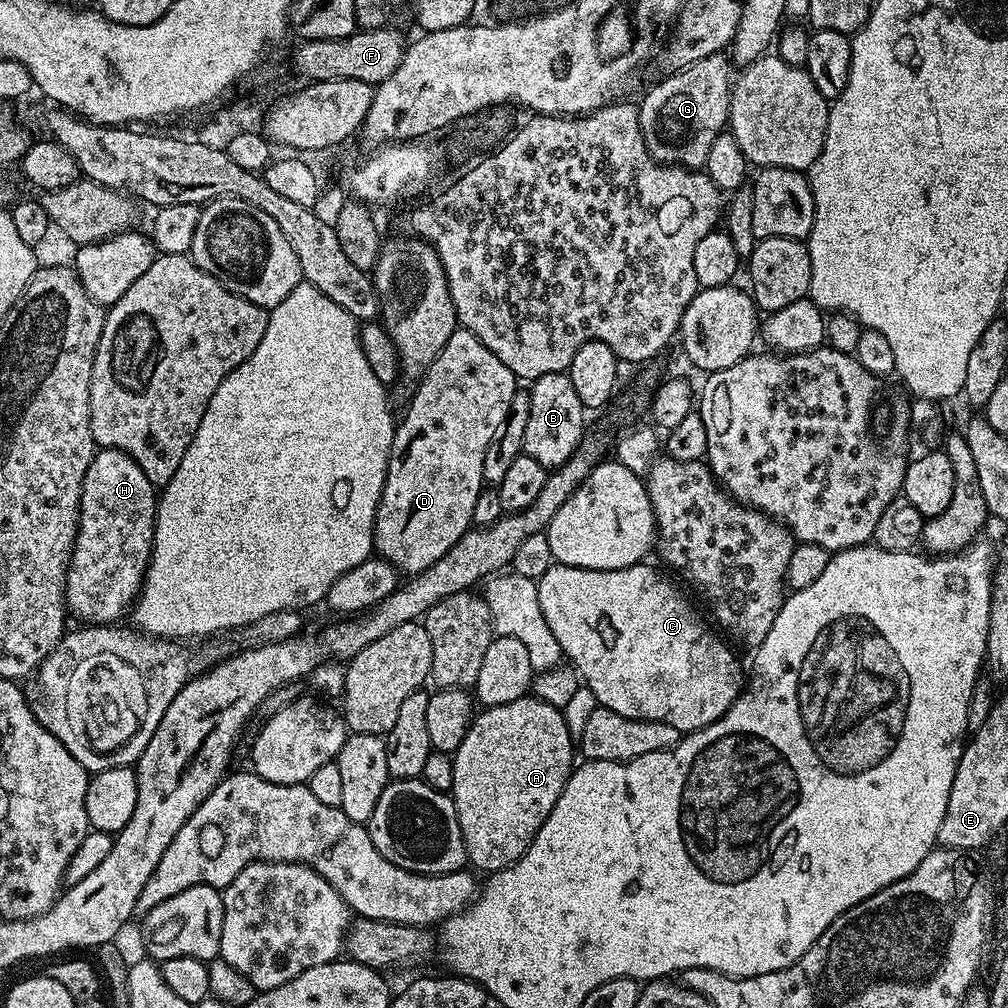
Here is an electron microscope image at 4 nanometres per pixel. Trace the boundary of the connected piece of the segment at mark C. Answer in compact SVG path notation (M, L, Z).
M648 562L631 564L629 568L618 570L586 570L553 563L552 568L546 570L546 574L542 574L542 578L536 581L536 589L538 590L538 606L542 606L542 618L546 618L546 626L550 626L550 634L558 638L558 646L566 660L573 665L568 664L578 673L579 679L593 691L599 707L609 708L614 714L624 715L628 719L666 723L674 726L674 730L687 734L697 732L698 729L710 726L715 720L722 718L722 714L730 710L730 706L740 697L745 687L746 672L745 669L744 672L740 669L739 658L719 640L721 637L715 631L708 632L707 626L700 621L699 614L688 605L687 598L658 569L651 568Z

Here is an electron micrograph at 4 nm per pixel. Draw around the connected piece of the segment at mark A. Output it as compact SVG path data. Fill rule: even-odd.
M532 694L517 695L514 702L484 708L481 713L481 716L479 713L473 719L452 756L454 786L450 795L458 814L458 826L462 830L468 855L467 863L473 864L473 869L481 868L484 874L491 874L509 868L532 845L532 839L538 834L542 822L546 822L550 810L554 810L554 802L558 802L574 771L574 739L567 729L563 711Z

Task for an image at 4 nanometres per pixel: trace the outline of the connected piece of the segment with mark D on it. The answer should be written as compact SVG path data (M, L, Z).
M457 327L456 333L450 338L450 342L446 342L446 346L442 346L442 354L438 354L438 358L434 358L434 362L424 371L424 375L420 377L415 388L416 393L413 394L412 401L409 402L408 409L404 412L404 417L401 420L399 417L396 424L392 449L388 455L384 489L380 495L380 505L376 511L376 525L372 531L372 542L378 556L388 560L400 574L425 572L430 566L434 566L434 562L438 562L438 558L442 558L442 554L446 554L446 550L450 550L450 546L454 546L473 527L474 502L478 502L478 494L485 487L484 459L486 458L486 450L495 442L498 430L506 422L510 402L514 402L518 391L518 381L516 375L510 370L510 366L505 366L499 360L498 354L486 350L486 346L482 346L482 342L478 342L478 338L470 335L466 329Z

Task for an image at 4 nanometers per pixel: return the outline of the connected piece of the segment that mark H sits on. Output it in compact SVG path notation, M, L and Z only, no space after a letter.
M100 448L96 455L93 456L90 466L86 470L86 478L82 478L82 490L80 491L80 525L76 528L76 544L72 548L72 557L68 563L68 573L66 574L66 586L64 587L64 603L67 611L72 612L78 619L84 620L88 626L112 626L129 615L130 609L133 607L134 601L140 595L140 587L144 585L144 572L148 568L148 563L152 557L152 539L154 538L154 526L156 525L156 501L158 499L157 489L150 482L150 478L146 478L146 474L142 474L142 466L138 466L138 462L134 462L134 458L130 458L120 450L113 448Z

